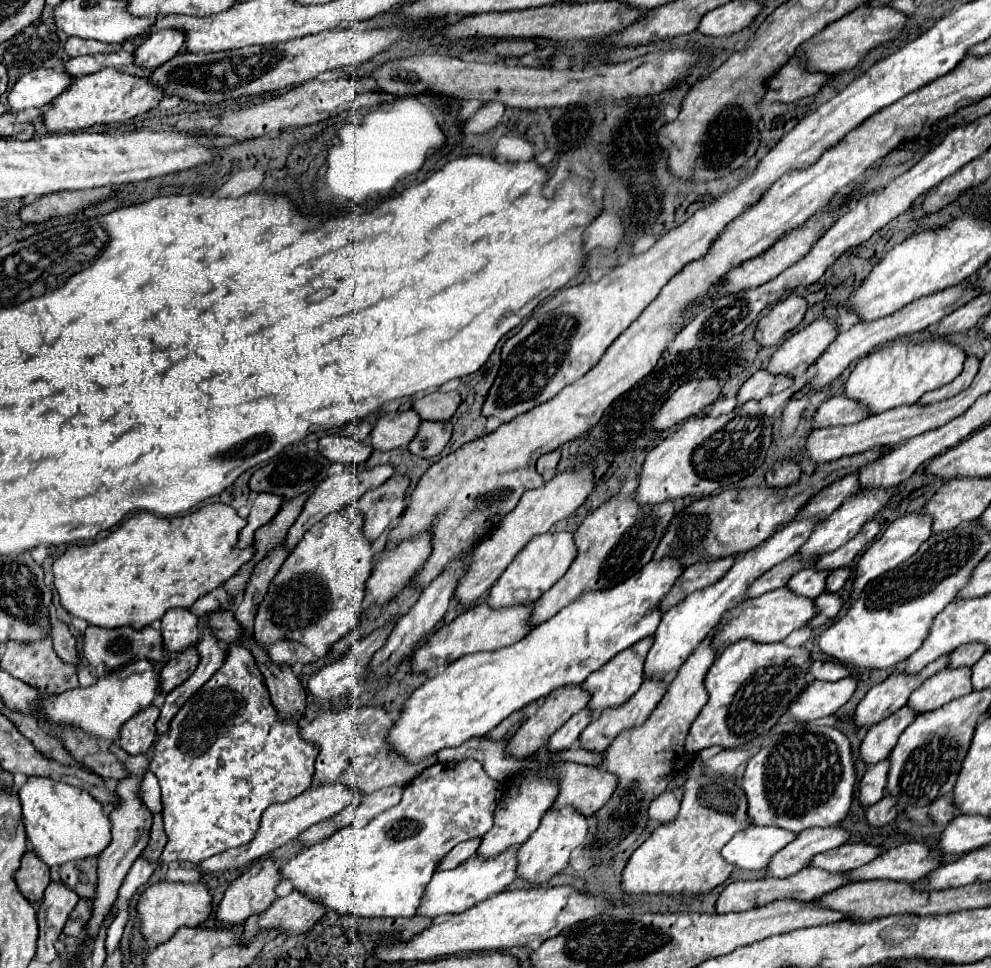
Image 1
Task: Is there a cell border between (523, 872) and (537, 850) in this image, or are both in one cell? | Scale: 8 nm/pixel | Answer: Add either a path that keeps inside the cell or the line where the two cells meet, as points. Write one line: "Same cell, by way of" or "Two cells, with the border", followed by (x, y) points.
Same cell, by way of (528, 868)

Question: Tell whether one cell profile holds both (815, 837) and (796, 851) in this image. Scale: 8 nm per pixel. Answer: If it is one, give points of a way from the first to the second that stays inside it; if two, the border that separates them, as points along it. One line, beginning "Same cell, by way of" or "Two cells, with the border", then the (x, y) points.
Same cell, by way of (799, 844)

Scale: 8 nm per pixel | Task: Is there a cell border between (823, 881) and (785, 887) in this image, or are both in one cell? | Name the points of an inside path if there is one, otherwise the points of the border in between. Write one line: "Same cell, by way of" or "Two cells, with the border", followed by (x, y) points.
Same cell, by way of (804, 885)

